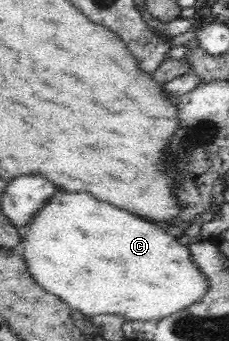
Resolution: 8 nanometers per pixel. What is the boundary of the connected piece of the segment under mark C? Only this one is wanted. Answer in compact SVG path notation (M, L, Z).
M64 191L51 196L45 206L33 218L29 219L22 228L20 232L19 253L25 259L27 269L29 269L29 273L35 280L35 283L39 284L39 287L43 287L47 293L57 296L62 302L69 305L71 309L77 310L81 315L87 316L87 318L96 315L112 314L124 316L127 321L161 321L163 318L189 309L191 304L201 301L206 296L207 289L210 288L210 280L198 270L197 265L191 259L190 252L187 252L185 248L181 248L173 240L173 235L168 234L167 231L155 228L153 224L145 224L141 218L137 218L133 214L127 214L125 210L119 210L119 208L107 204L107 202L97 202L91 196L87 196L87 194L75 194Z

